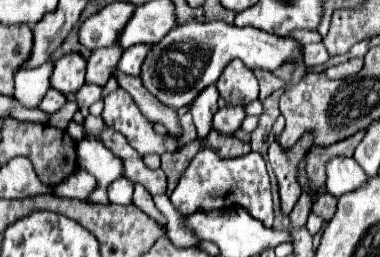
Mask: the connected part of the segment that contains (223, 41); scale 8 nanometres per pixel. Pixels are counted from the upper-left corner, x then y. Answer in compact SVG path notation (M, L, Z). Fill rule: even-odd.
M223 20L185 22L179 28L173 28L159 44L153 44L153 48L143 48L143 44L139 44L139 48L127 48L117 68L131 76L139 76L141 68L145 90L151 92L161 104L179 110L189 106L207 86L215 84L221 76L221 70L231 60L239 58L251 70L275 70L281 64L293 60L299 50L301 46L293 38L271 36L267 32L259 32L257 28L237 28ZM143 56L147 58L143 60Z

